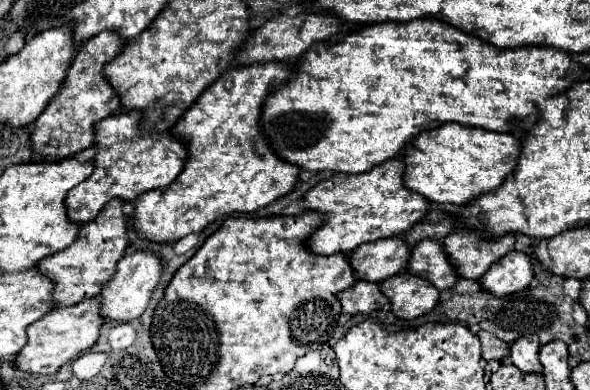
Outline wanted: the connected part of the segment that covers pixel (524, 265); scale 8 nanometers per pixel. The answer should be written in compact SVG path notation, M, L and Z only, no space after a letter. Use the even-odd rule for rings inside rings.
M512 251L500 261L496 261L496 265L488 269L488 273L484 273L480 285L484 291L492 293L494 297L504 297L526 289L532 277L534 277L532 259L526 253Z

